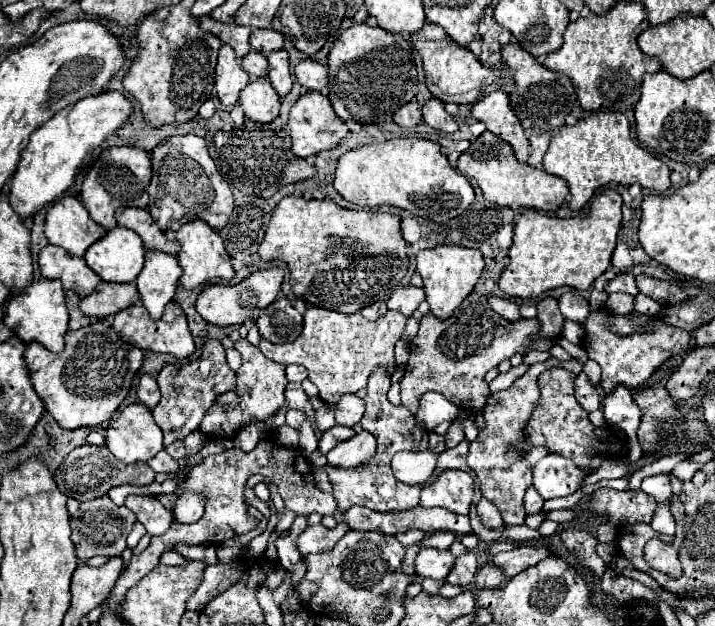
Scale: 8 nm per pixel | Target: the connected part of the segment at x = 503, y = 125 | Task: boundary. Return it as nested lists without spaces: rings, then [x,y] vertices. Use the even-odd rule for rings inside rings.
[[[495,90],[481,98],[473,106],[473,116],[481,122],[485,122],[487,130],[501,136],[505,142],[509,142],[515,150],[515,156],[519,162],[527,162],[529,158],[529,138],[525,136],[525,130],[521,128],[521,122],[517,120],[509,94],[503,90]]]

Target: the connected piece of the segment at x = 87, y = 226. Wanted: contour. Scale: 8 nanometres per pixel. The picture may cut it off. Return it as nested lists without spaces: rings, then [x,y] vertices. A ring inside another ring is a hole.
[[[63,196],[47,208],[45,236],[49,244],[61,246],[69,254],[83,256],[85,250],[105,232],[107,228],[95,224],[75,196]]]

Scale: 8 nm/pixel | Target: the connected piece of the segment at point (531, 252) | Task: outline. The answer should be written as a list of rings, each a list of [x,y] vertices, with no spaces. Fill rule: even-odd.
[[[603,190],[583,218],[551,218],[539,210],[525,210],[515,222],[513,246],[509,248],[509,266],[499,278],[499,288],[517,298],[535,298],[559,286],[587,290],[607,268],[617,246],[621,228],[621,194]]]

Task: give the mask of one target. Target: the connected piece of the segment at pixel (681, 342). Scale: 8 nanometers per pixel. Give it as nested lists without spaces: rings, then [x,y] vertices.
[[[601,308],[591,310],[589,318],[583,322],[583,348],[587,350],[587,356],[599,362],[599,366],[603,368],[601,386],[605,388],[605,392],[611,392],[617,384],[639,388],[667,358],[691,348],[691,334],[683,328],[665,328],[665,324],[653,324],[653,332],[637,332],[637,336],[613,336],[613,332],[605,328],[605,320],[609,320],[609,310]]]

